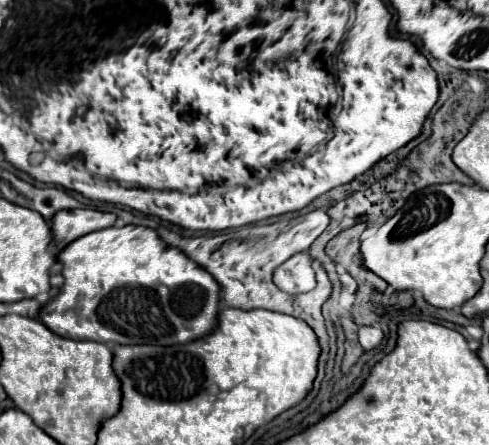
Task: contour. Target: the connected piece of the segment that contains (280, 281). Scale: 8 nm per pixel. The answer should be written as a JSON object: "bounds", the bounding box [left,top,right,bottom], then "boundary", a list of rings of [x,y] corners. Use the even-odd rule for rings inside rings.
{"bounds":[275,253,315,295],"boundary":[[[297,253],[289,261],[285,261],[281,267],[275,269],[275,285],[283,289],[285,293],[299,295],[311,291],[315,283],[315,271],[309,269],[309,255],[307,253]]]}

